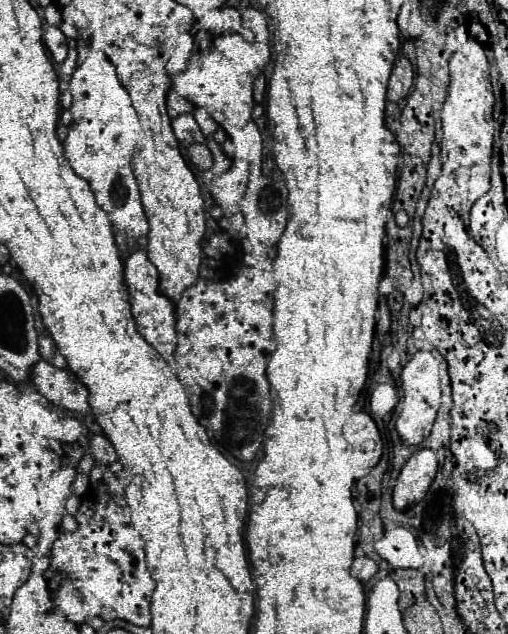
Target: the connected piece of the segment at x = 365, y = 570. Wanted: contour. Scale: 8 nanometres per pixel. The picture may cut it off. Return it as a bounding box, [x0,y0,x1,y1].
[351,556,377,580]

